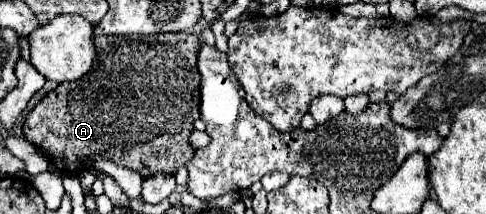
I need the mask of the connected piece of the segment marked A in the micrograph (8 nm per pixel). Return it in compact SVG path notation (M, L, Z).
M150 33L150 35L96 35L94 37L94 45L96 45L96 59L92 69L80 77L78 81L66 81L60 83L54 91L50 91L24 119L22 131L24 131L24 139L30 141L44 157L48 157L48 161L62 173L62 175L74 175L80 177L86 169L92 167L92 161L98 157L110 159L116 165L128 167L136 173L140 173L144 179L154 175L154 173L164 173L164 175L174 175L192 155L194 155L194 147L190 145L190 133L194 131L194 121L198 119L198 105L200 105L200 75L196 69L196 53L200 47L200 39L196 35L190 33Z

